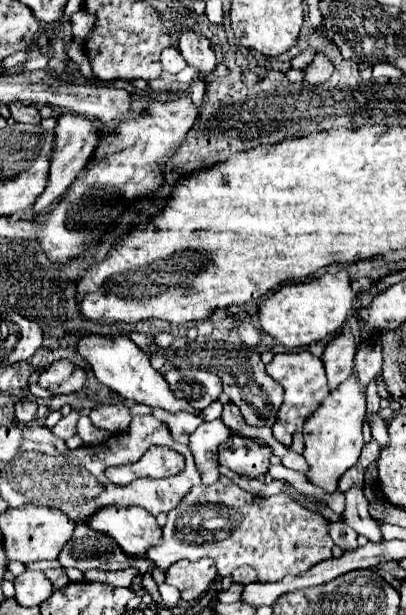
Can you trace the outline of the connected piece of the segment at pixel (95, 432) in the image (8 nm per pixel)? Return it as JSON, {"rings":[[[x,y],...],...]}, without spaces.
{"rings":[[[82,415],[82,417],[78,419],[78,423],[76,423],[76,431],[78,431],[78,435],[80,435],[80,439],[82,439],[84,445],[102,443],[102,441],[106,441],[106,439],[110,437],[108,431],[104,431],[104,429],[96,429],[96,427],[90,423],[90,419],[88,419],[86,415]]]}

